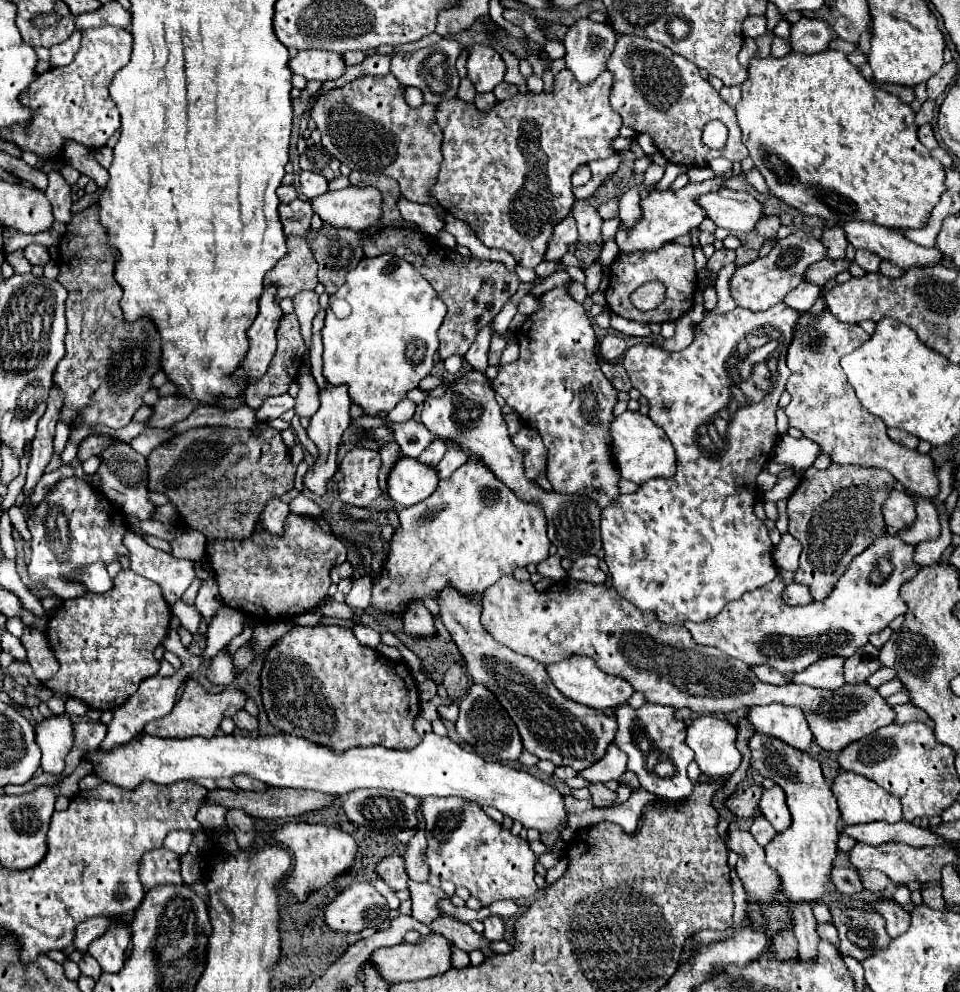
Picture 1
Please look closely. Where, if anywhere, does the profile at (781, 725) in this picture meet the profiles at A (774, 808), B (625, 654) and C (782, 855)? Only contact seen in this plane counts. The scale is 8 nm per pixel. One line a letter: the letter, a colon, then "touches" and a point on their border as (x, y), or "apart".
A: apart
B: touches (789, 705)
C: touches (780, 740)

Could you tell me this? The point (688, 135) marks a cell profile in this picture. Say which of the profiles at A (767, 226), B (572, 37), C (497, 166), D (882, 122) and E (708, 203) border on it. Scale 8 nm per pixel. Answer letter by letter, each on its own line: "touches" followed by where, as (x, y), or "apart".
A: apart
B: touches (612, 52)
C: touches (609, 96)
D: touches (741, 132)
E: apart

